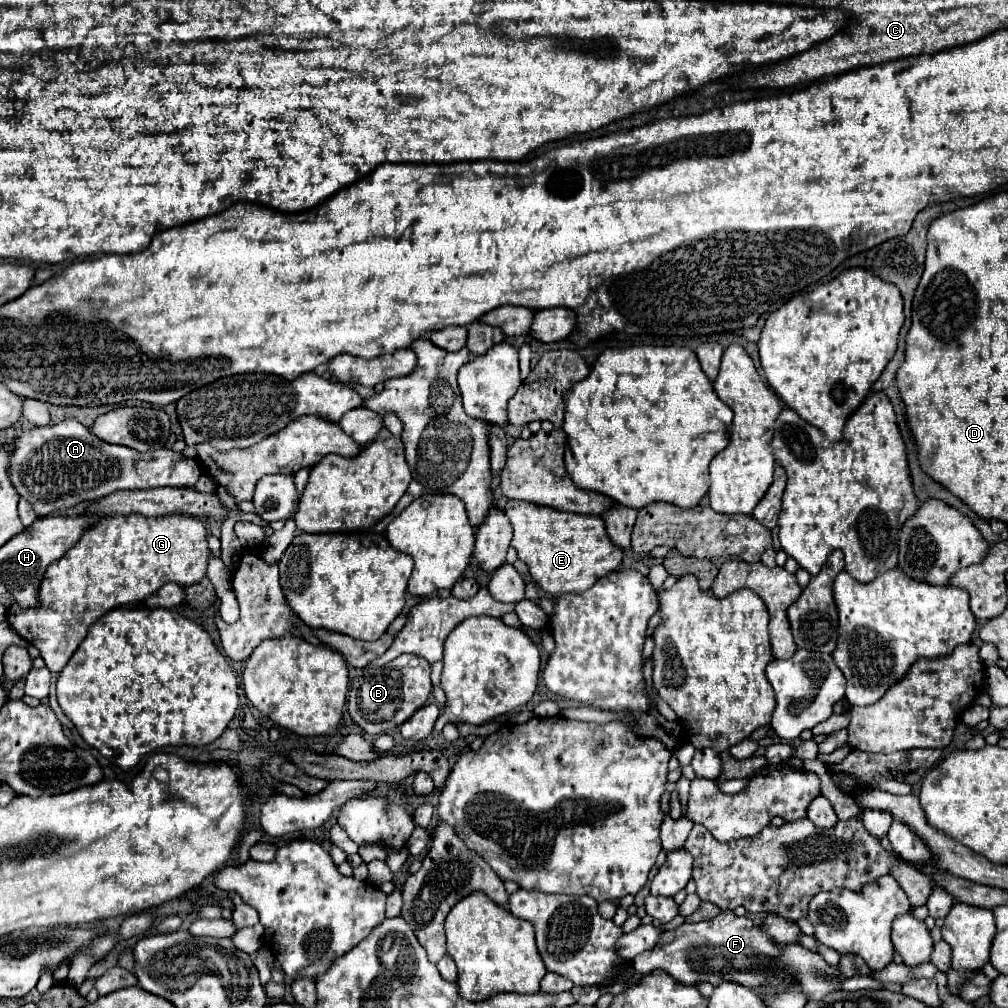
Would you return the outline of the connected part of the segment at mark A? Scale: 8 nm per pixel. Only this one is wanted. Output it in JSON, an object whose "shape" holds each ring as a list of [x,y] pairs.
{"shape":[[[76,418],[62,420],[58,424],[48,424],[40,428],[24,430],[14,438],[14,444],[10,448],[10,462],[8,462],[8,476],[16,492],[26,498],[38,516],[56,514],[64,508],[72,508],[78,504],[86,504],[98,498],[104,498],[116,490],[140,490],[140,488],[158,488],[158,486],[192,486],[200,478],[202,470],[196,460],[186,458],[180,452],[174,450],[154,450],[154,452],[134,452],[126,446],[116,446],[100,440]]]}

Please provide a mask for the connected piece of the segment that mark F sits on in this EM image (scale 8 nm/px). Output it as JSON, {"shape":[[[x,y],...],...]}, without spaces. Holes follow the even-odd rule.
{"shape":[[[720,912],[714,920],[698,922],[698,948],[676,950],[674,942],[658,942],[654,948],[634,958],[634,968],[640,974],[666,970],[682,984],[692,986],[700,982],[710,982],[712,986],[718,986],[722,982],[738,982],[752,990],[754,984],[766,984],[766,980],[798,976],[798,980],[802,980],[802,992],[806,992],[808,1000],[818,1000],[834,990],[840,990],[840,982],[844,980],[838,968],[828,966],[820,954],[814,954],[804,946],[778,952],[778,948],[774,948],[774,944],[770,944],[770,940],[766,940],[766,936],[758,932],[758,924],[748,918],[738,918],[734,912]],[[696,956],[698,960],[692,960]]]}

